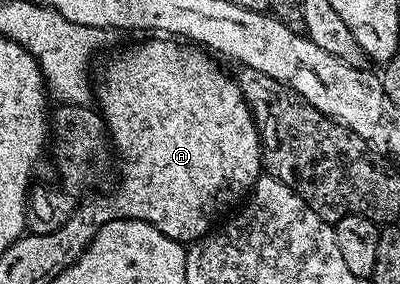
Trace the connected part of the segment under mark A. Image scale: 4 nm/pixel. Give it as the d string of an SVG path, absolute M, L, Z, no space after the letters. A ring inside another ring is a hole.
M149 37L146 39L149 39L146 43L137 43L134 47L127 48L122 53L121 59L115 60L106 69L105 79L101 83L101 91L99 87L99 99L101 95L99 114L105 120L105 130L108 138L110 140L113 138L113 147L117 150L118 157L121 158L121 184L109 196L97 195L94 199L86 198L80 204L79 210L84 213L85 219L95 221L97 227L103 226L104 223L108 223L111 219L159 221L162 228L170 229L169 227L173 227L173 231L171 230L173 240L182 245L189 245L207 234L214 226L215 220L213 218L217 215L217 206L220 203L225 207L229 207L236 199L242 198L241 200L244 200L252 192L253 184L263 174L261 137L253 114L249 112L249 107L245 104L241 86L237 84L237 80L232 74L228 75L223 68L217 67L218 60L208 50L196 45L186 45L173 37ZM180 199L181 211L173 212L173 203L179 202Z

